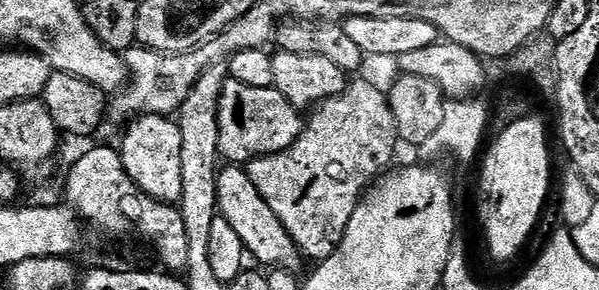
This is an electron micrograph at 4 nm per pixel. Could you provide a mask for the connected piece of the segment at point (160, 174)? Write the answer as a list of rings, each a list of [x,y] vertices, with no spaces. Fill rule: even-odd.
[[[138,116],[127,125],[118,151],[126,174],[150,198],[162,204],[179,205],[182,198],[182,135],[175,119],[167,116]]]

